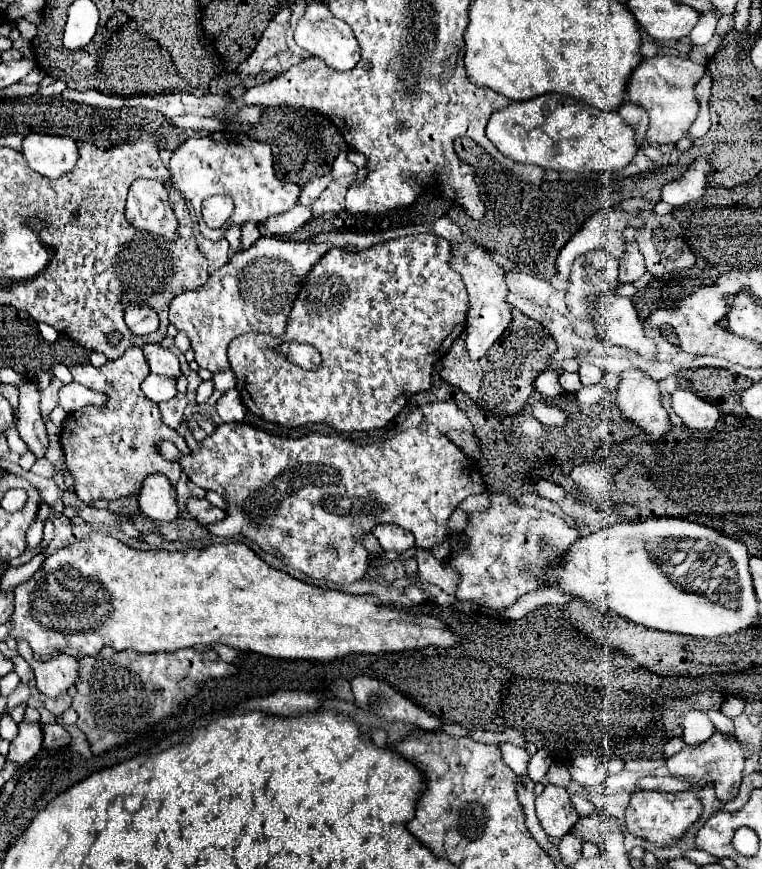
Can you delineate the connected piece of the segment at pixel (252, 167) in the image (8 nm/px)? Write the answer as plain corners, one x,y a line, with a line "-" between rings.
212,132
202,138
188,138
174,150
170,160
170,174
172,174
172,184
184,194
188,202
192,202
198,216
200,232
210,240
222,238
227,229
226,226
222,226
214,230
204,222
200,208
204,198
208,196
214,196
214,194
232,196
234,212
227,223
228,227
244,224
248,220
260,224
274,214
288,212
298,202
298,196
300,196
298,184
282,182
276,178
272,168
270,146
248,138
246,134
236,134
236,140
228,132

